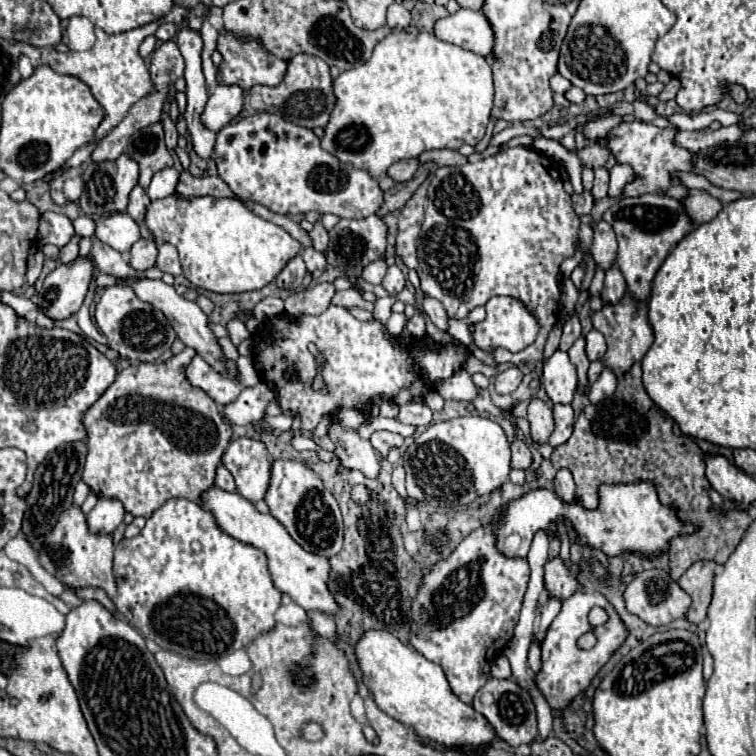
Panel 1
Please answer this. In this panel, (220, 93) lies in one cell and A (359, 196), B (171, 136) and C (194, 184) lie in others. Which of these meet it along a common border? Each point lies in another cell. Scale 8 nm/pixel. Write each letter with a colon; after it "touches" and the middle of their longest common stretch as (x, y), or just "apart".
A: touches (224, 125)
B: apart
C: apart

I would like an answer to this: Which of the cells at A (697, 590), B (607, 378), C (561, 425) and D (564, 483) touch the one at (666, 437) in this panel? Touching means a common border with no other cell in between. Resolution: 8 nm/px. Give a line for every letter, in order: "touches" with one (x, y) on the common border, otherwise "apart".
A: touches (697, 562)
B: touches (610, 395)
C: touches (570, 435)
D: touches (572, 478)

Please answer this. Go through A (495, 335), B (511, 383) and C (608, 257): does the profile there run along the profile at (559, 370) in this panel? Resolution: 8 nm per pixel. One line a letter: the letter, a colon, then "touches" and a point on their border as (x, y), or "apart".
A: apart
B: apart
C: apart

